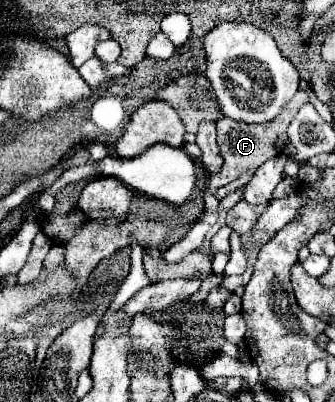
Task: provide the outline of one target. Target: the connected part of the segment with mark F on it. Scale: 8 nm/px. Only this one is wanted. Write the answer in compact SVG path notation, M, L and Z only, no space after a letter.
M297 91L295 97L287 103L287 107L275 119L271 119L271 123L249 125L249 123L239 123L235 119L221 117L217 121L217 143L221 147L221 155L223 155L225 163L223 163L223 167L217 173L210 175L209 192L215 196L215 189L217 187L235 181L239 175L243 175L247 171L253 171L259 165L263 165L267 159L279 155L285 149L285 145L289 143L289 139L287 139L287 127L289 127L291 119L295 117L295 113L299 111L299 107L303 103L309 103L309 93L307 91Z

